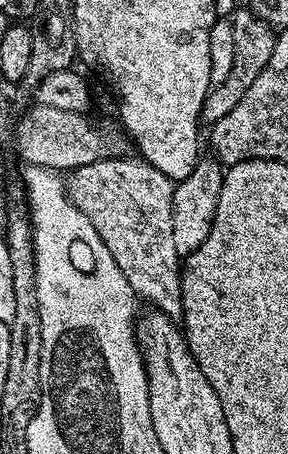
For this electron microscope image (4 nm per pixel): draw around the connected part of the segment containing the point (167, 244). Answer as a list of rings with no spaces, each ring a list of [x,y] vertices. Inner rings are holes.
[[[134,158],[99,160],[79,166],[67,176],[69,200],[99,230],[103,246],[111,250],[111,258],[119,262],[123,278],[131,286],[134,297],[153,303],[156,311],[170,318],[181,314],[182,257],[175,250],[173,225],[174,181],[147,161]]]

